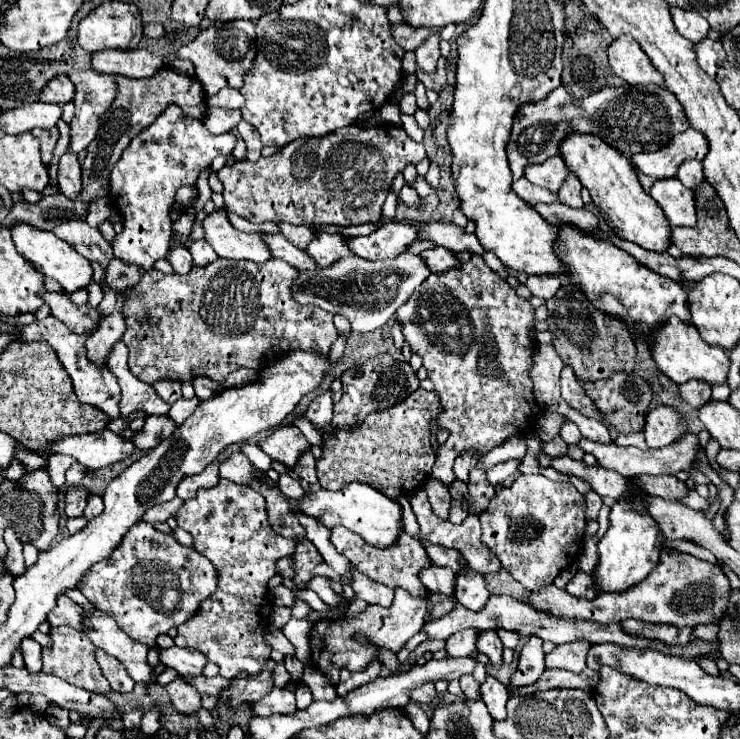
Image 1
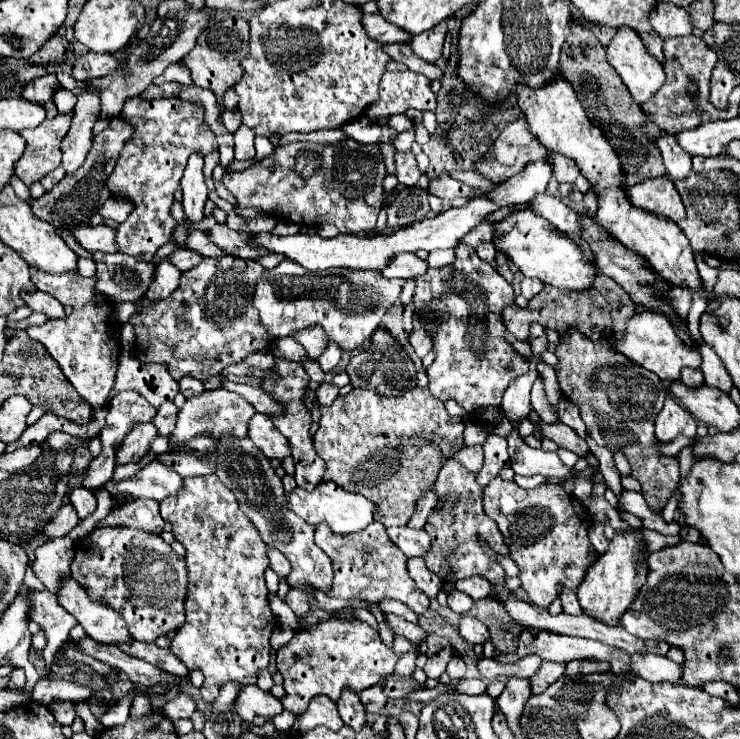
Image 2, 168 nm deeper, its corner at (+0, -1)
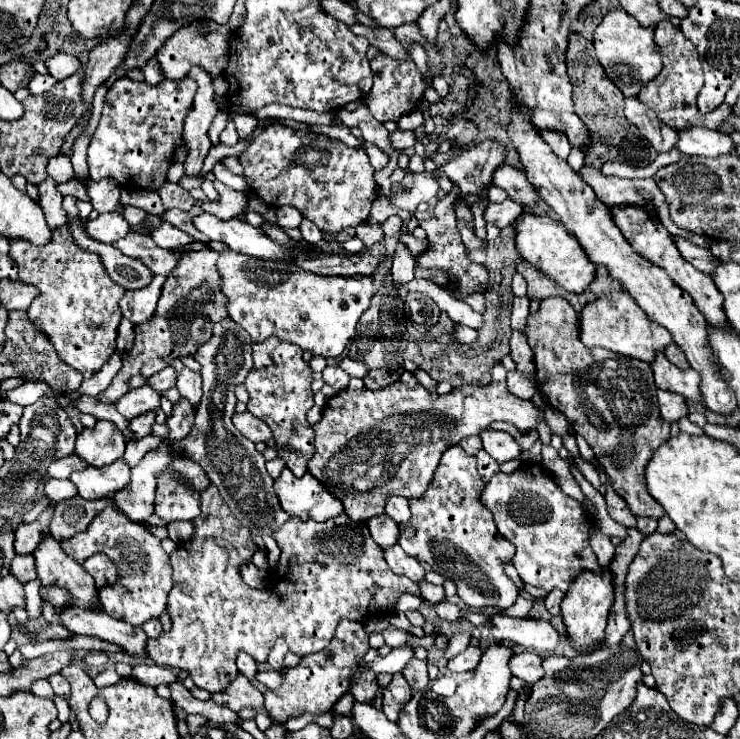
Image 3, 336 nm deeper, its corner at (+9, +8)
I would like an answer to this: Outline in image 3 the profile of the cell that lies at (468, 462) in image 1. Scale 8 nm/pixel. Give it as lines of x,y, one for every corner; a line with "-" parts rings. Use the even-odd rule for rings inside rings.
472,435
468,439
462,439
460,441
460,447
468,453
468,455
476,455
480,449
482,449
482,443
480,443
480,437
478,435

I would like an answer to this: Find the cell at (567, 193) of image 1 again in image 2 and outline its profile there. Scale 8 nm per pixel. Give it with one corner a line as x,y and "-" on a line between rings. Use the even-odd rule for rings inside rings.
555,154
553,172
555,172
557,182
569,182
569,184
575,182
575,178
579,176
575,160
571,160
569,156
563,156
563,154

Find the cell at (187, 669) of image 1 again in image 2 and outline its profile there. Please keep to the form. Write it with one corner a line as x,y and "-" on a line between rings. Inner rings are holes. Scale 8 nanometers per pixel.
131,640
131,642
117,642
117,646
129,654
129,656
135,656
135,658
141,658
153,666
157,666
159,670
167,672
167,674
173,674
173,676
187,676
185,672
185,664
181,664
173,652
169,650
163,650
159,648
155,642
149,642
149,644
143,644
139,640

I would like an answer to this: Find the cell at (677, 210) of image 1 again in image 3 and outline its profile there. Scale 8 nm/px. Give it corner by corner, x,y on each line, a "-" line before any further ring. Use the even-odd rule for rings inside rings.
582,167
580,169
582,179
596,191
600,201
608,207
612,205
640,205
644,203
642,193
652,195
652,207
656,207
656,215
660,215
660,223
672,233
688,239
693,244
710,248
711,240
705,236
696,235
695,233
680,229
672,223
668,203
664,199
664,193
656,185
654,179
620,179
620,177
606,177
598,169
592,167

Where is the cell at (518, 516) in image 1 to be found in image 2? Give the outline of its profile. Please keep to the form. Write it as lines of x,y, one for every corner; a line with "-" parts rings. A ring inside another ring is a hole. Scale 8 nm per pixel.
495,478
483,490
483,510
501,528
511,558
521,570
523,588
541,610
547,610
563,588
577,590
585,570
599,556
587,536
589,516
583,504
557,484
545,482
533,490
523,490
515,482

